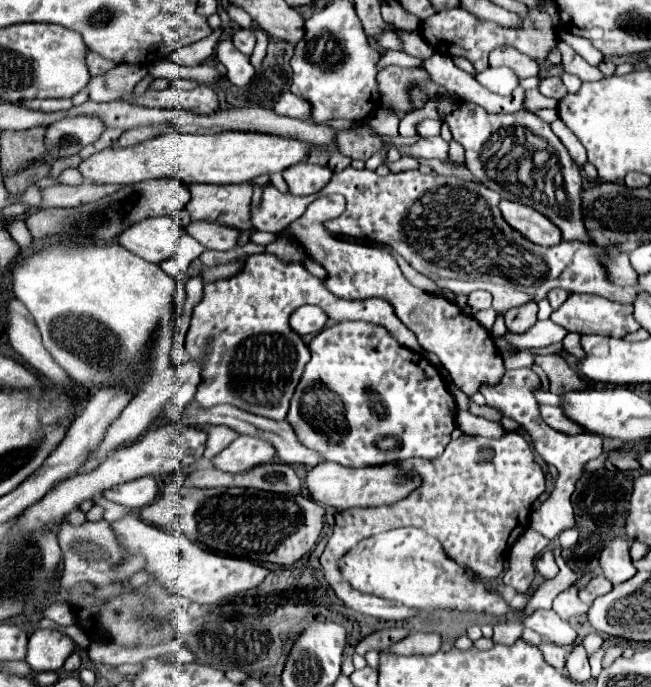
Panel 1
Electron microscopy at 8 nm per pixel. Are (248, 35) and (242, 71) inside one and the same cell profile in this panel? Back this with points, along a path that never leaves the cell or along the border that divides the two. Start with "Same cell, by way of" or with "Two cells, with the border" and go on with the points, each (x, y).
Two cells, with the border (230, 38), (231, 41), (234, 43), (234, 46), (240, 52), (242, 52), (242, 54), (245, 54), (246, 56), (250, 57)

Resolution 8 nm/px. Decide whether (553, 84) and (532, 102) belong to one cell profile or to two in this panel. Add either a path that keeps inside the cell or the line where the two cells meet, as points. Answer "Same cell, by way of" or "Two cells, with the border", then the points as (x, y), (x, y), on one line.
Two cells, with the border (538, 88), (544, 96), (547, 96), (548, 98), (553, 98), (557, 101)

